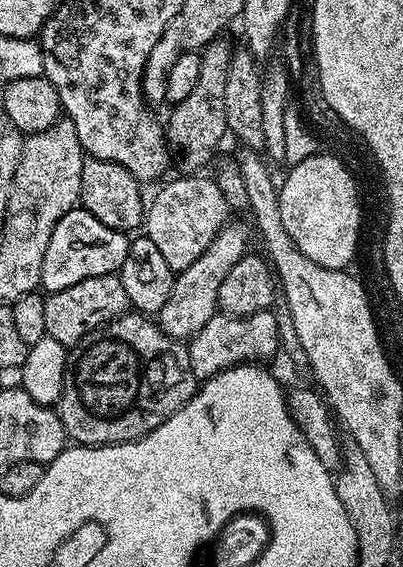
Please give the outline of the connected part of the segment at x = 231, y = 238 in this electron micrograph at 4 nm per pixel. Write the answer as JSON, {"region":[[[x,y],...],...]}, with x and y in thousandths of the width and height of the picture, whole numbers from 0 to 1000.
{"region":[[[568,390],[521,423],[521,437],[471,466],[471,473],[444,478],[429,489],[427,506],[422,508],[422,529],[402,536],[392,556],[392,573],[397,580],[409,582],[427,596],[464,600],[479,596],[533,554],[541,552],[546,531],[541,529],[541,508],[551,508],[551,494],[561,494],[571,473],[591,466],[608,448],[618,446],[615,406],[596,392]]]}

